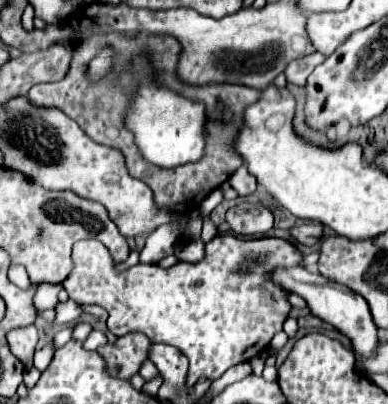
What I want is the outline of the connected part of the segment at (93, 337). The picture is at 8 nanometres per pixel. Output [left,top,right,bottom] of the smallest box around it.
[84,329,106,351]

